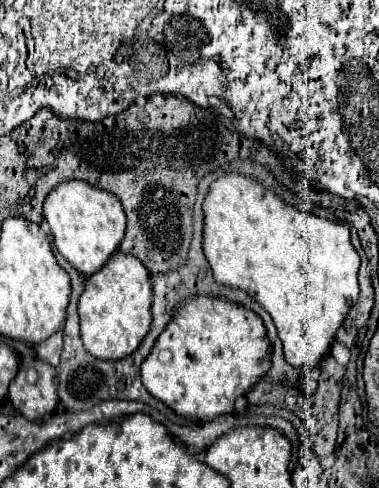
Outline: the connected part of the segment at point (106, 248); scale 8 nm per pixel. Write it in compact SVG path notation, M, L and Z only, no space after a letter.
M64 181L58 187L54 187L44 201L44 219L50 225L50 233L54 237L54 245L58 249L58 253L62 257L66 257L66 261L84 275L96 273L110 259L110 255L118 249L118 245L124 237L124 229L126 229L126 215L124 215L124 209L122 209L118 197L94 187L90 183L84 183L84 181Z

